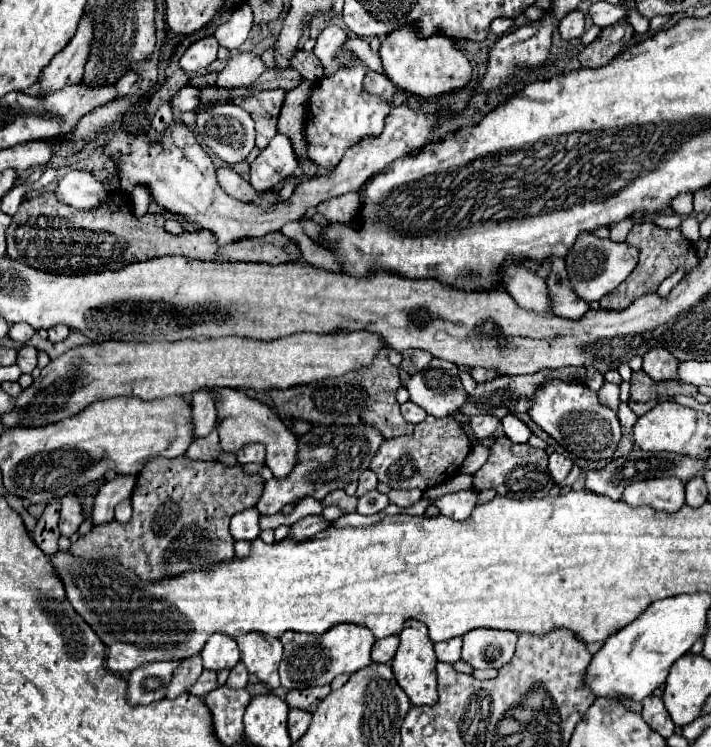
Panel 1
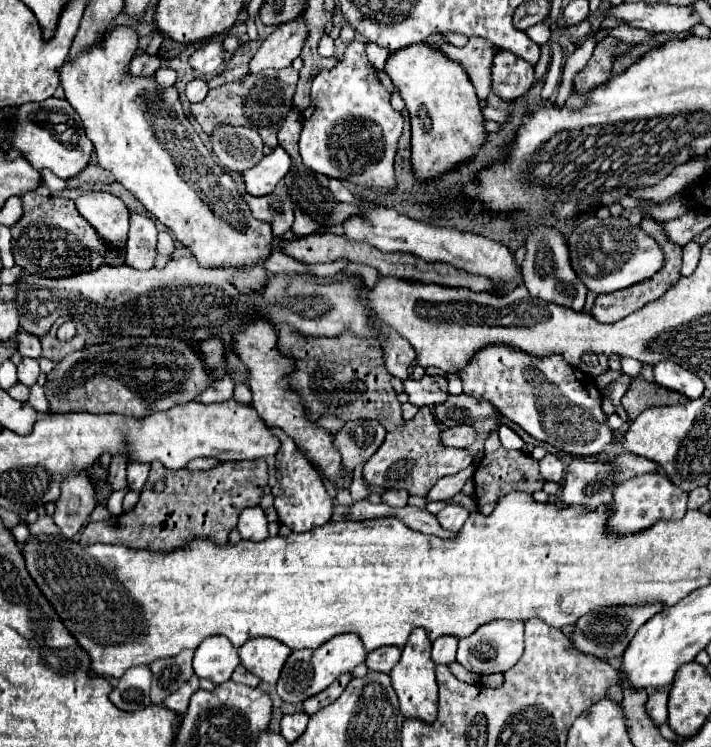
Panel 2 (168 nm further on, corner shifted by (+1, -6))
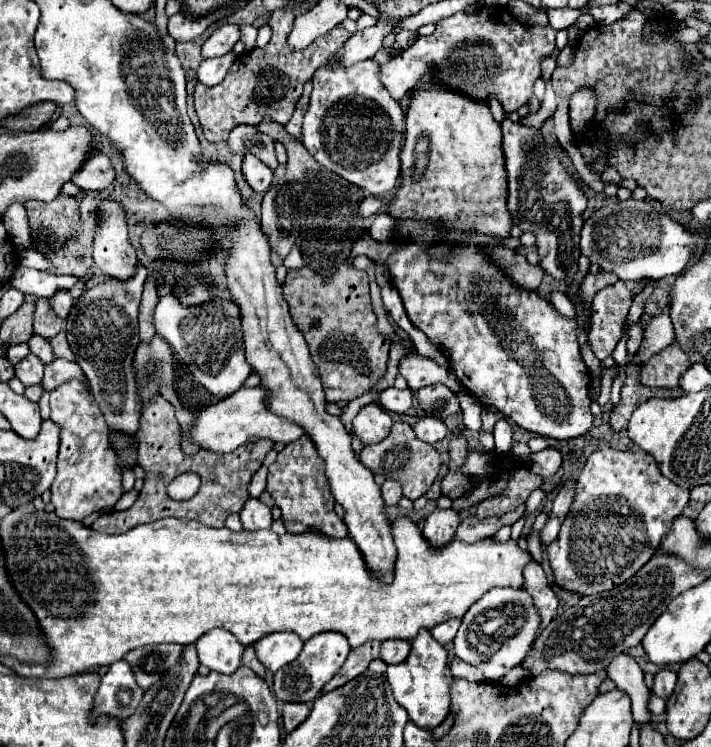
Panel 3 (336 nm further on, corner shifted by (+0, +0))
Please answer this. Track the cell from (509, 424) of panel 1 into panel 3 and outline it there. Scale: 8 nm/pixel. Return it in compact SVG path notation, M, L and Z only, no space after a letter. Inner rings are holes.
M499 418L497 424L495 424L493 434L495 434L495 452L507 456L509 450L511 450L511 444L513 444L513 440L511 440L513 430L511 430L509 422L505 418Z

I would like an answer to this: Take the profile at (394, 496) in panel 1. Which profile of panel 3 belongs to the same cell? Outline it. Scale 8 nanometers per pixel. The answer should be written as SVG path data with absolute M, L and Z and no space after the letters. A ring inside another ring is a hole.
M385 480L383 482L383 486L381 486L381 492L383 492L383 500L385 500L385 504L387 506L393 506L393 504L397 504L399 502L399 498L403 496L401 494L401 484L395 480Z

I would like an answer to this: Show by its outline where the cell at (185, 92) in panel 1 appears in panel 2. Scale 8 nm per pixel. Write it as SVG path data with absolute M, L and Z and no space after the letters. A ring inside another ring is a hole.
M192 80L192 82L188 82L184 94L186 94L186 100L188 100L190 104L194 104L194 102L204 100L204 96L208 94L208 86L206 86L204 80Z

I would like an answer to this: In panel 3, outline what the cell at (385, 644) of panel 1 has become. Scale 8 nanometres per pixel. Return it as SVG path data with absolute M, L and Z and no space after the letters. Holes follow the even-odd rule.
M389 640L381 646L381 660L385 664L401 664L411 652L411 642L407 640Z

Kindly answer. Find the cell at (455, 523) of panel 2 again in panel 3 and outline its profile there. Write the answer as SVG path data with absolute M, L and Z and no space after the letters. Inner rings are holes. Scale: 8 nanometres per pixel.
M435 510L427 516L421 532L429 546L445 546L455 538L455 530L459 526L459 514L455 510Z

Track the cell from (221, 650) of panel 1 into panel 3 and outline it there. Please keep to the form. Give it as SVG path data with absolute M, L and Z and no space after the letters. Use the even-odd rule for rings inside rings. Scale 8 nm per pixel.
M211 630L197 640L201 664L221 674L233 674L241 666L243 650L245 648L227 630Z

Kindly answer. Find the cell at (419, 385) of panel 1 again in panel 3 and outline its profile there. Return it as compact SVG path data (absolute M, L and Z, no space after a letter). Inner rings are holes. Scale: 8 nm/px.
M407 354L399 360L399 372L407 380L411 390L419 390L421 386L429 384L445 384L449 390L459 392L461 384L457 382L457 376L449 366L439 366L435 360L419 356L419 354Z

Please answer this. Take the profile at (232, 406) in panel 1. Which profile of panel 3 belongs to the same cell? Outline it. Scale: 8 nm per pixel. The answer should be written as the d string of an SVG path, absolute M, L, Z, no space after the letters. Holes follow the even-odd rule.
M301 436L278 453L275 464L268 467L267 492L281 508L289 534L303 534L311 530L321 532L329 538L345 538L349 534L345 522L333 510L335 498L327 484L325 462L317 454L317 448L309 436Z

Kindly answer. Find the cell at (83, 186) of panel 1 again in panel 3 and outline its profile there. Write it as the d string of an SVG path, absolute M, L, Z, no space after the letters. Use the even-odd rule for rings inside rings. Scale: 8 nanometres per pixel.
M115 202L101 204L101 220L93 244L93 260L105 276L129 280L137 272L137 252L127 240L127 220Z

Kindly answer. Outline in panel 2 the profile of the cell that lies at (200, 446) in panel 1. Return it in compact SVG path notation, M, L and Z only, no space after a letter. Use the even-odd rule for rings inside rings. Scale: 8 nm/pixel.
M245 383L236 384L234 388L234 398L240 403L251 403L252 393Z

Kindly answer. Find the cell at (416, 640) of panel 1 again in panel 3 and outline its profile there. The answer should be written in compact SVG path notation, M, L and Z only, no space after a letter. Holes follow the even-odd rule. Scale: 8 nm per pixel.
M425 628L419 630L411 646L413 646L411 654L405 662L391 664L387 668L387 682L393 690L395 700L409 712L409 718L417 726L425 730L433 730L447 718L451 708L449 686L453 682L453 674L449 670L449 654Z

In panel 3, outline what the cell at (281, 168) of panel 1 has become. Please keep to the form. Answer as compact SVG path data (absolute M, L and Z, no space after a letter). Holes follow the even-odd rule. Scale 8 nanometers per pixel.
M245 154L243 156L243 178L245 182L255 190L255 192L265 192L271 186L273 180L273 172L253 154Z

